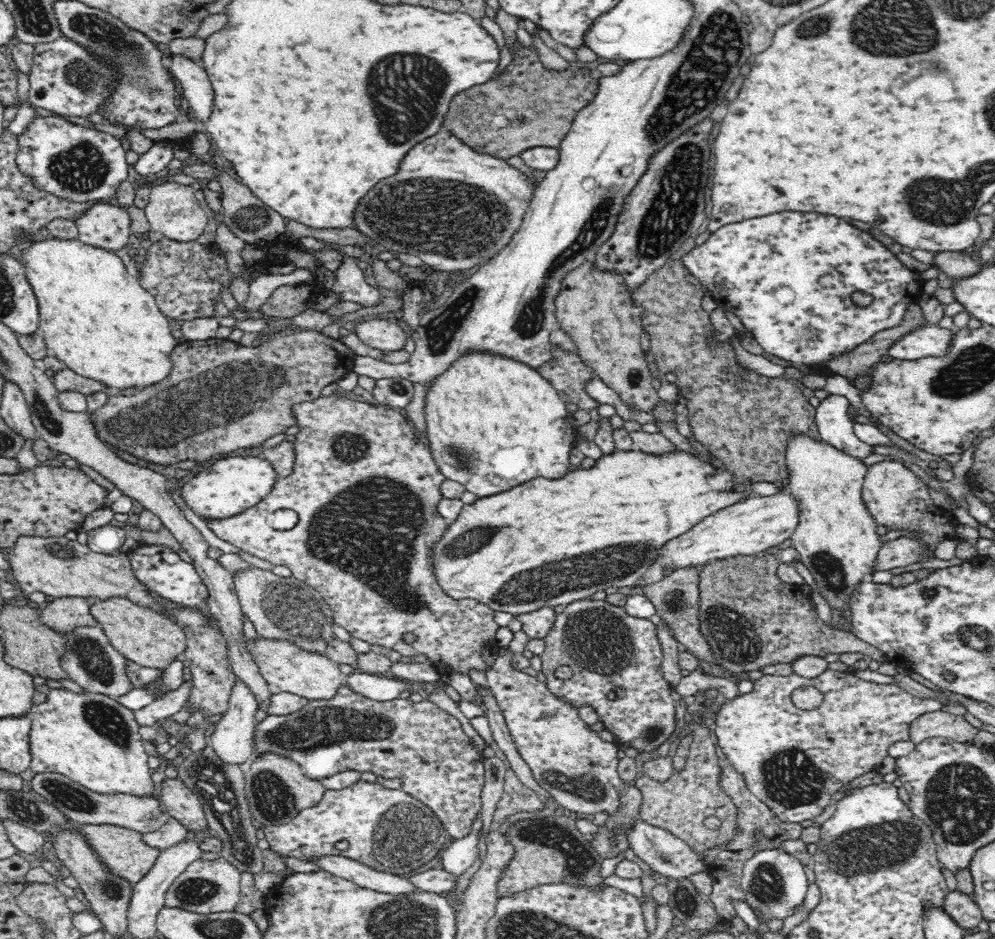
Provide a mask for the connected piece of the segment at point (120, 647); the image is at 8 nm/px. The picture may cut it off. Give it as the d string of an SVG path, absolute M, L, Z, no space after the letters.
M125 598L98 600L90 608L90 613L99 622L110 644L128 660L144 668L164 671L180 654L186 653L187 637L175 622L149 608L140 608Z

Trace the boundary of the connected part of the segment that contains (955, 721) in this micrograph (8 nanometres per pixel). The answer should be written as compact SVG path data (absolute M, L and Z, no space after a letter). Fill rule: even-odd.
M938 710L916 718L916 721L911 723L909 739L916 745L933 737L950 738L955 742L971 744L977 733L978 730L970 726L964 717L952 716L948 712Z

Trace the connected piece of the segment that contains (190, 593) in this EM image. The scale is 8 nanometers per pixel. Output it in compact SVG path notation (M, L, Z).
M161 544L143 545L129 552L136 577L156 593L184 607L198 607L209 598L208 587L192 563L181 560L176 551Z

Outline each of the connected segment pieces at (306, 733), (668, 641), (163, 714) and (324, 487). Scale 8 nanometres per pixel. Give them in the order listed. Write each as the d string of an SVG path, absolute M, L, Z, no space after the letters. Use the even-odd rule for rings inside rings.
M343 683L336 696L334 698L328 698L328 700L309 700L308 704L304 706L300 711L293 714L288 714L287 716L275 716L268 715L260 724L256 725L255 731L255 754L260 756L264 752L274 752L275 754L282 754L283 756L288 756L294 759L303 770L304 775L308 775L308 778L322 780L323 778L328 778L333 774L342 772L343 770L354 769L361 773L370 770L380 776L386 778L403 778L403 785L400 789L404 789L404 792L420 799L424 802L434 813L438 816L441 824L446 827L448 834L452 835L454 838L459 839L465 837L470 830L470 824L474 820L476 814L481 814L482 803L481 803L481 788L484 784L485 768L483 765L483 758L479 754L474 746L470 743L470 738L466 736L460 722L448 712L445 712L442 708L439 708L436 704L425 700L420 703L411 702L408 700L402 700L402 698L396 698L392 701L378 702L372 698L366 698L362 694L357 694L352 691L352 688L346 683Z
M661 622L661 624L656 623L655 635L658 637L663 650L661 670L664 681L668 682L668 685L676 689L683 678L678 656L680 646L678 646L678 642L672 638L670 629L664 626L663 622Z
M184 667L183 680L187 682L182 684L178 690L166 692L164 696L160 696L148 706L135 711L135 718L139 725L154 726L158 720L172 717L183 710L183 707L187 704L190 686L192 686L190 669L187 667Z
M333 394L329 397L318 397L312 402L296 404L292 411L294 411L294 417L296 417L296 424L301 425L301 431L296 434L297 440L293 442L296 451L293 472L287 477L279 477L268 496L258 504L226 518L204 517L208 528L220 540L224 540L224 542L228 542L236 548L241 548L252 556L266 560L273 567L287 566L290 568L294 578L311 586L316 594L321 594L324 602L320 606L324 606L322 613L324 614L324 620L328 621L328 625L335 621L342 628L345 628L350 635L368 642L369 645L378 644L378 646L397 650L404 656L404 659L411 659L417 654L426 654L428 660L438 668L440 675L448 674L451 670L457 670L465 674L468 674L470 668L485 670L484 662L480 657L480 648L482 646L499 648L492 642L499 627L492 619L493 610L488 605L473 598L452 598L442 589L440 583L438 583L438 577L434 573L436 572L434 548L442 540L442 534L448 530L450 523L438 513L438 504L443 498L441 484L446 478L440 473L430 449L424 446L422 442L418 442L418 438L414 436L410 429L410 424L404 419L403 415L400 415L399 410L381 404L372 405L371 403L355 401L351 399L350 395L345 395L342 399L336 399ZM276 510L294 510L299 516L296 526L290 528L290 530L278 530L272 527L269 524L268 516ZM404 632L414 632L414 634L417 634L417 640L411 645L404 643L401 639Z

